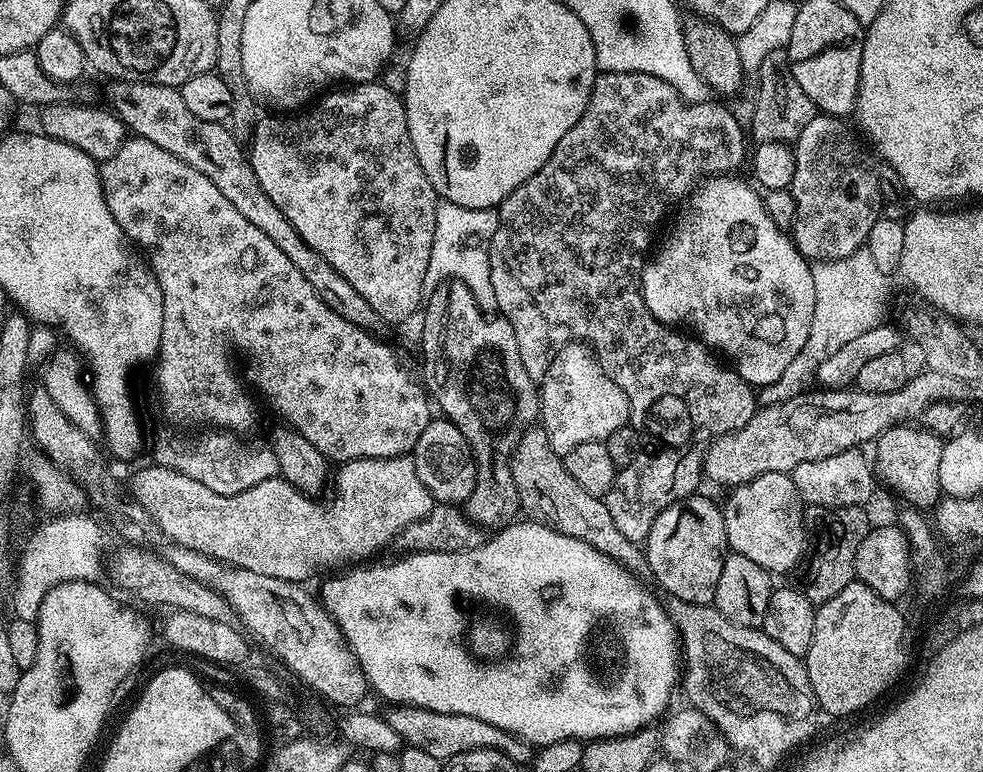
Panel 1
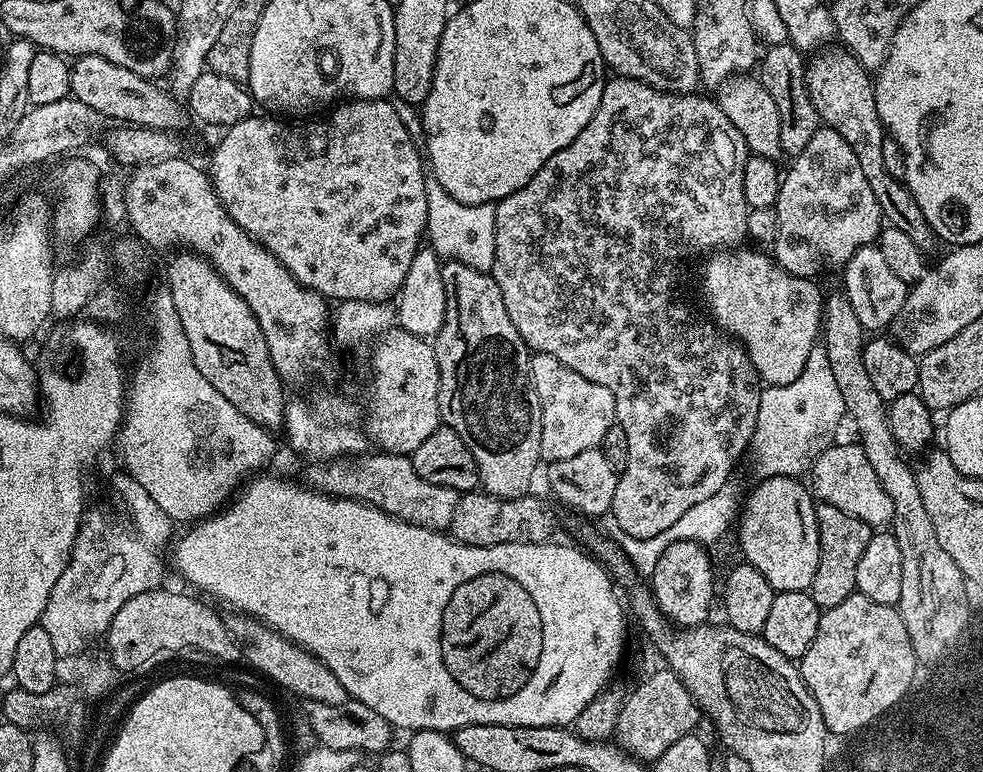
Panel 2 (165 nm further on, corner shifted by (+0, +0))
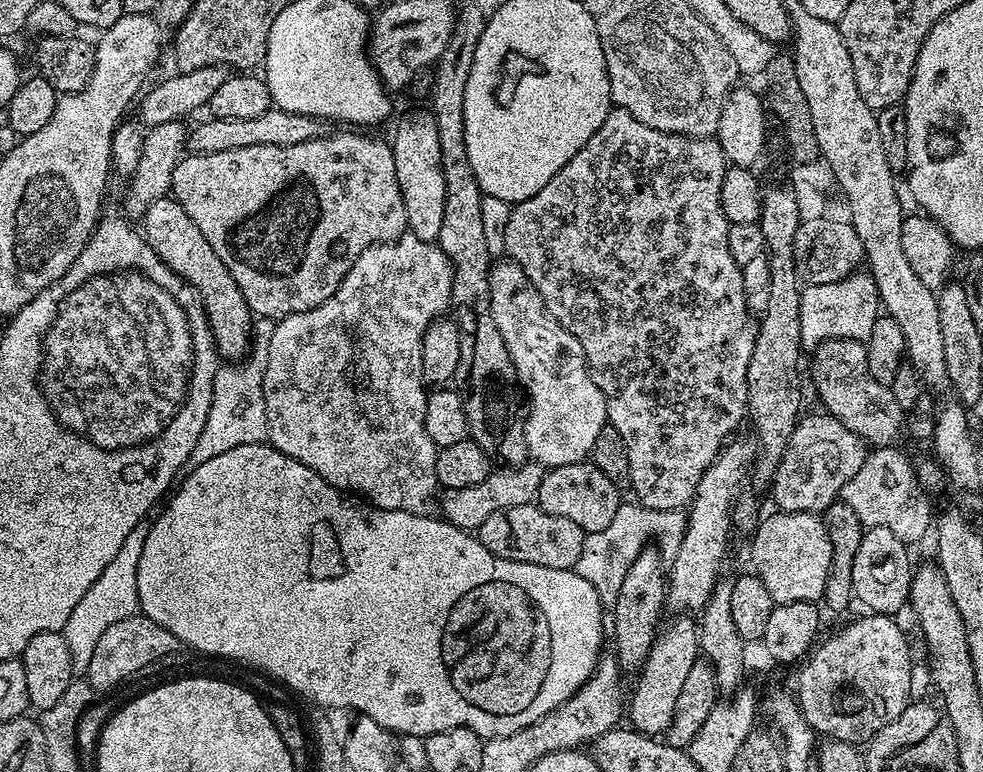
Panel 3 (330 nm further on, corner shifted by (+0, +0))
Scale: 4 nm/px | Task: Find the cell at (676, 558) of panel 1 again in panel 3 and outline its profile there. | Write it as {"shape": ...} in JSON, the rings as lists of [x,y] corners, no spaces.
{"shape":[[[680,614],[676,621],[665,627],[656,637],[643,667],[639,669],[640,677],[636,680],[636,689],[630,692],[630,712],[632,708],[631,727],[646,736],[659,737],[672,724],[672,715],[676,707],[681,707],[683,687],[688,683],[686,678],[696,660],[701,659],[700,634],[698,624],[691,615]]]}

